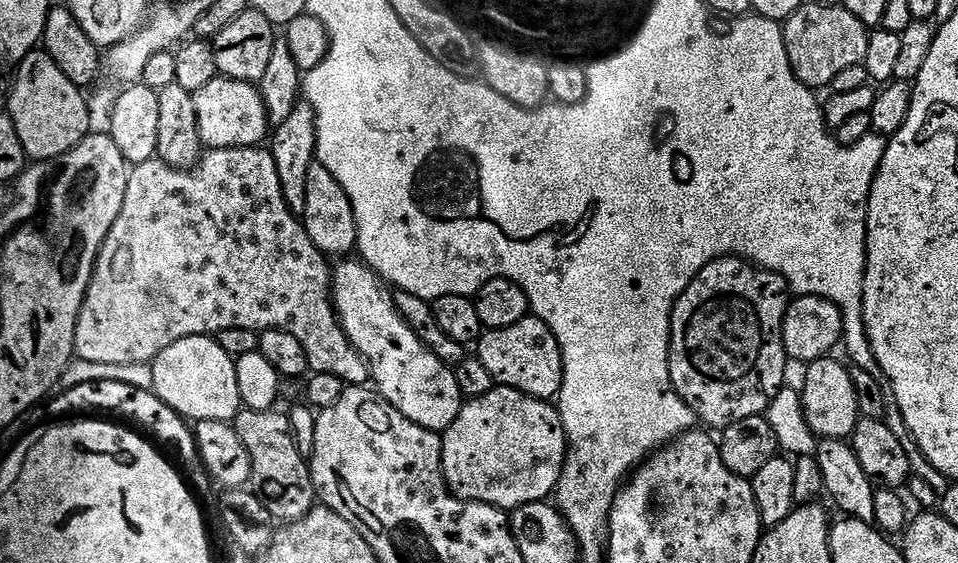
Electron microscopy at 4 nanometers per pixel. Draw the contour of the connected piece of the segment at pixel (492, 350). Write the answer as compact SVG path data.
M529 314L509 328L493 328L483 333L478 359L490 370L493 381L506 388L516 388L535 400L551 401L559 397L564 381L564 359L551 330L534 314Z

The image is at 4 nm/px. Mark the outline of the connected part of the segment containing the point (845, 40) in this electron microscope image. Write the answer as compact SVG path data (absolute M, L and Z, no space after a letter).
M805 3L783 25L784 41L796 77L813 90L827 89L846 66L863 64L868 49L869 29L844 6L823 8Z

